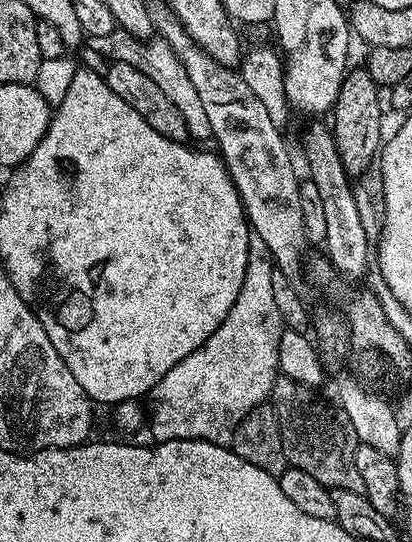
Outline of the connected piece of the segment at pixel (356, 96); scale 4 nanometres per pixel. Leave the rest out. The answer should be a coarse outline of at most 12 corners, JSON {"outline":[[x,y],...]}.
{"outline":[[350,69],[331,109],[339,160],[361,174],[383,146],[377,82]]}

